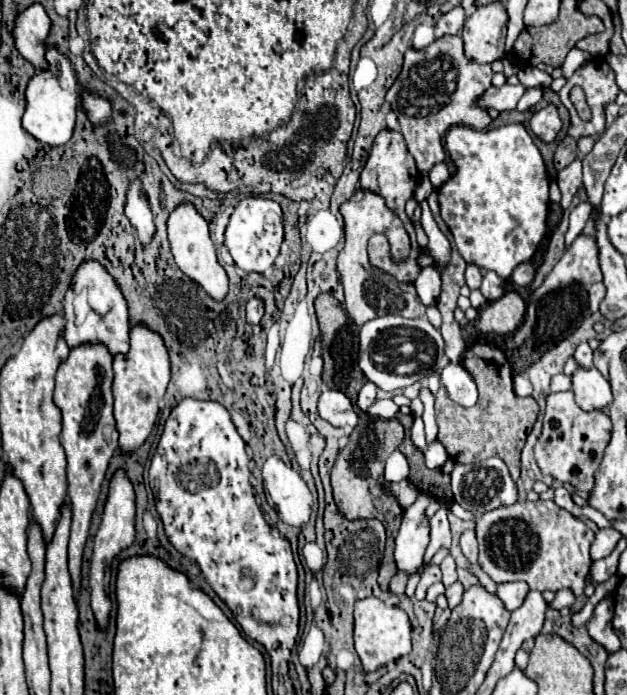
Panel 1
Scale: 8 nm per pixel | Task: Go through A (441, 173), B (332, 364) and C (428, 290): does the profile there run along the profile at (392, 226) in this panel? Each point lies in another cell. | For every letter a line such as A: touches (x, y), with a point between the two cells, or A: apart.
A: apart
B: touches (349, 317)
C: touches (418, 296)

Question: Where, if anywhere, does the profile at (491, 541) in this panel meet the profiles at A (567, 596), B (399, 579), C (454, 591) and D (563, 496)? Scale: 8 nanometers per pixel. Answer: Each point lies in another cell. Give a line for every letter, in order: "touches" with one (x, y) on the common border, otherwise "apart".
A: touches (569, 590)
B: apart
C: apart
D: touches (565, 509)

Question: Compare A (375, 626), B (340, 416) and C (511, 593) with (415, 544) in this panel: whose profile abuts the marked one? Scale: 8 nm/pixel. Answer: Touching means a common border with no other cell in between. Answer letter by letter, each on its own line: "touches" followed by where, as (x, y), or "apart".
A: apart
B: apart
C: apart

